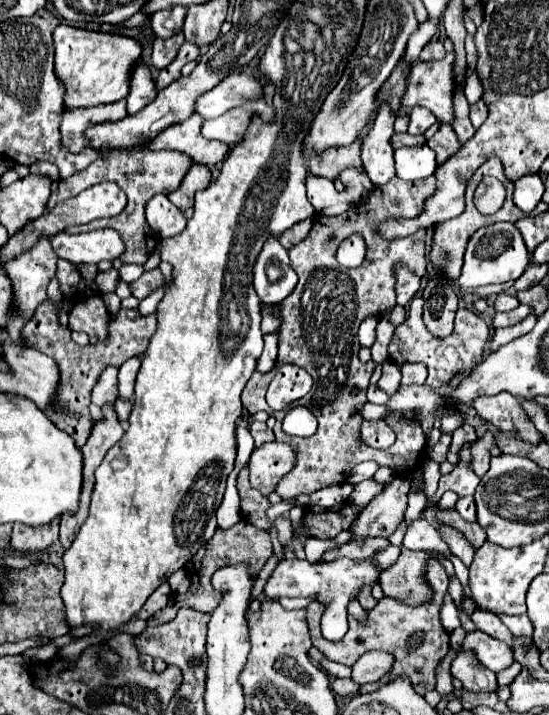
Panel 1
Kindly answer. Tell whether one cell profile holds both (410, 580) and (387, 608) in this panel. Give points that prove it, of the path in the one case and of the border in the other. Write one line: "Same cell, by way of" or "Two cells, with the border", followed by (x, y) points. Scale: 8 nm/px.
Two cells, with the border (385, 596), (399, 599), (407, 604), (422, 604), (429, 601), (431, 596), (433, 596), (431, 588), (426, 586)

